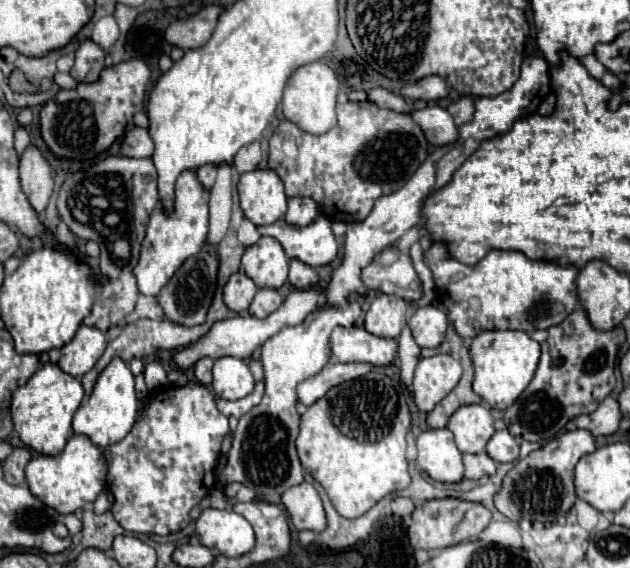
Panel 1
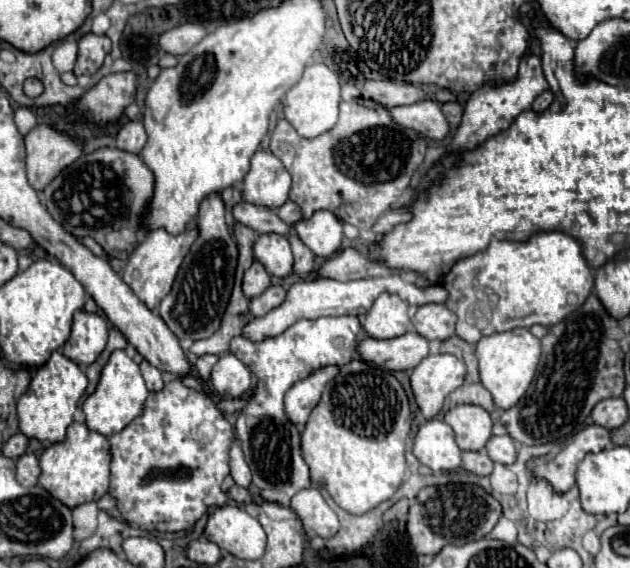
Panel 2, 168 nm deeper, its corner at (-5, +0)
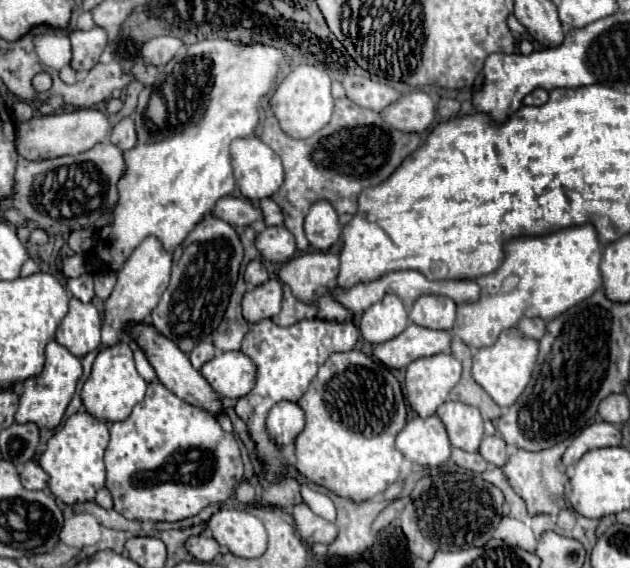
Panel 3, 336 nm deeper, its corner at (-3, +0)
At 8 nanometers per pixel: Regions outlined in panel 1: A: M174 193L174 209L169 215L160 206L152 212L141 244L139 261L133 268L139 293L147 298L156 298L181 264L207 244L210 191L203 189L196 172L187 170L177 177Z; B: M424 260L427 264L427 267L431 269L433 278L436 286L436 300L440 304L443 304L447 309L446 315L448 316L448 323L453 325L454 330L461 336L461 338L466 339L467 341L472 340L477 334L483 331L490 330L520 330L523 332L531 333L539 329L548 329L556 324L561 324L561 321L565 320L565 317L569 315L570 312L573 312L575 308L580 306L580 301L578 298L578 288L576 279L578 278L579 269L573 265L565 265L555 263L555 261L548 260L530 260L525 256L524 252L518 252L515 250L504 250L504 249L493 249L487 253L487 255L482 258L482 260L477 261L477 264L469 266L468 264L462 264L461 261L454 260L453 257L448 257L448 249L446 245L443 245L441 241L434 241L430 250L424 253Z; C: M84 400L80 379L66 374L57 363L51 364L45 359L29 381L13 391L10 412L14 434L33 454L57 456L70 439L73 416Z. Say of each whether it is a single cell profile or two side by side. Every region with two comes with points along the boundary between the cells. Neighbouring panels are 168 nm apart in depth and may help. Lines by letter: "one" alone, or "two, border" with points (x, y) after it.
A: one
B: one
C: one

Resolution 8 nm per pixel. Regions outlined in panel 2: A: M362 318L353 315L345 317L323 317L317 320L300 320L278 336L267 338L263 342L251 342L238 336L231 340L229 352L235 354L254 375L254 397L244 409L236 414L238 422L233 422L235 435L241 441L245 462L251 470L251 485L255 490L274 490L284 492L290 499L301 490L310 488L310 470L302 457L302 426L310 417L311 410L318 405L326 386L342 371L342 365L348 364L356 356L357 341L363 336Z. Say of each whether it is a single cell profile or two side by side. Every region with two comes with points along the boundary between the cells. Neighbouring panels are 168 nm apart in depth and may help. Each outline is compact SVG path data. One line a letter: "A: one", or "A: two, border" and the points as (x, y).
A: two, border (341, 365), (319, 367), (297, 380), (285, 392), (285, 413), (292, 422), (300, 426)

